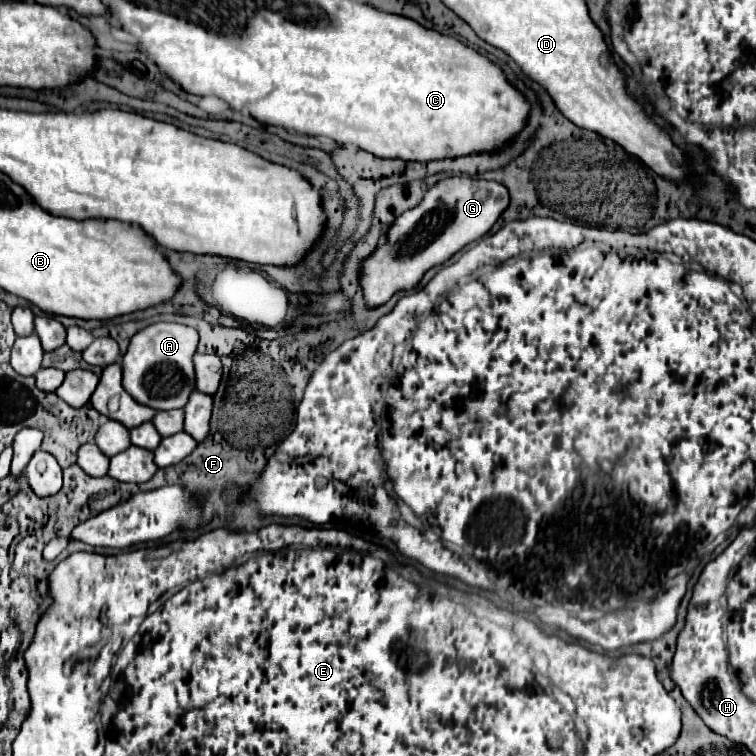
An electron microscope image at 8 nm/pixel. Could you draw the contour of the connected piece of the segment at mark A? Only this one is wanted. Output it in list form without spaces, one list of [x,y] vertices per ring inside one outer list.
[[[158,322],[152,324],[138,334],[132,336],[128,352],[122,358],[122,386],[124,390],[140,404],[150,406],[154,410],[174,410],[174,408],[184,408],[186,400],[190,398],[190,392],[196,390],[196,380],[194,380],[194,362],[192,356],[196,354],[198,346],[198,332],[190,326],[174,324],[174,322]]]

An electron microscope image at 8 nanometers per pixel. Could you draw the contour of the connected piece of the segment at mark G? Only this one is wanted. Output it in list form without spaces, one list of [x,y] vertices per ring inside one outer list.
[[[462,176],[434,184],[416,208],[404,212],[384,228],[376,252],[362,262],[360,286],[368,306],[382,306],[396,292],[412,290],[430,268],[444,264],[466,244],[482,238],[506,206],[508,190],[498,182]]]

